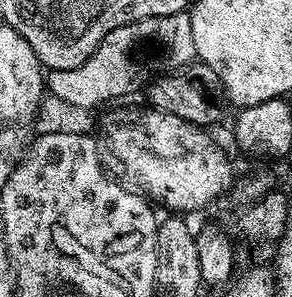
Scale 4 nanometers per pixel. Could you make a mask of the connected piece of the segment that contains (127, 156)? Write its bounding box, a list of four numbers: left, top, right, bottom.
[99,107,233,214]

